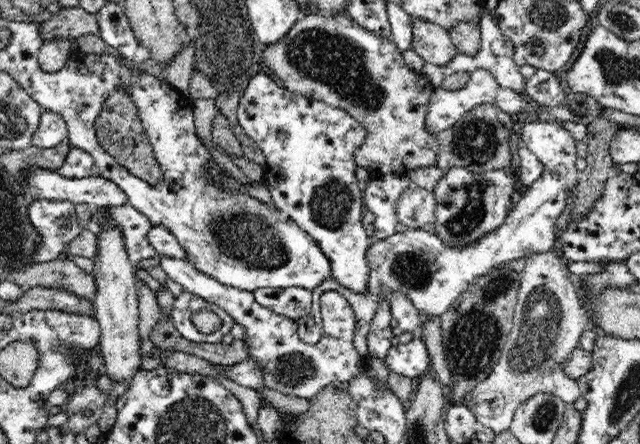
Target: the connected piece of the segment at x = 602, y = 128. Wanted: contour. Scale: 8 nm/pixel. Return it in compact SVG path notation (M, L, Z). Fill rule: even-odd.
M598 116L587 128L587 167L578 180L576 195L570 212L571 218L585 217L601 197L605 180L614 175L609 146L618 127L610 120Z

